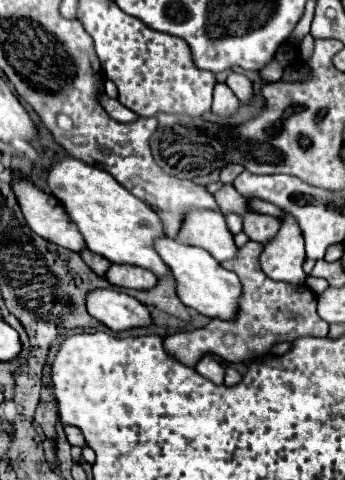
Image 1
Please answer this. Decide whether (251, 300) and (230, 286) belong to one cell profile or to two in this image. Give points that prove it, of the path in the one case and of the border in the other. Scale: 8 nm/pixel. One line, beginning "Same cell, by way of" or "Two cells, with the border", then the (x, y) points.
Two cells, with the border (213, 319), (233, 321), (237, 319), (237, 316), (240, 316), (242, 284), (237, 274), (227, 270), (223, 265)

